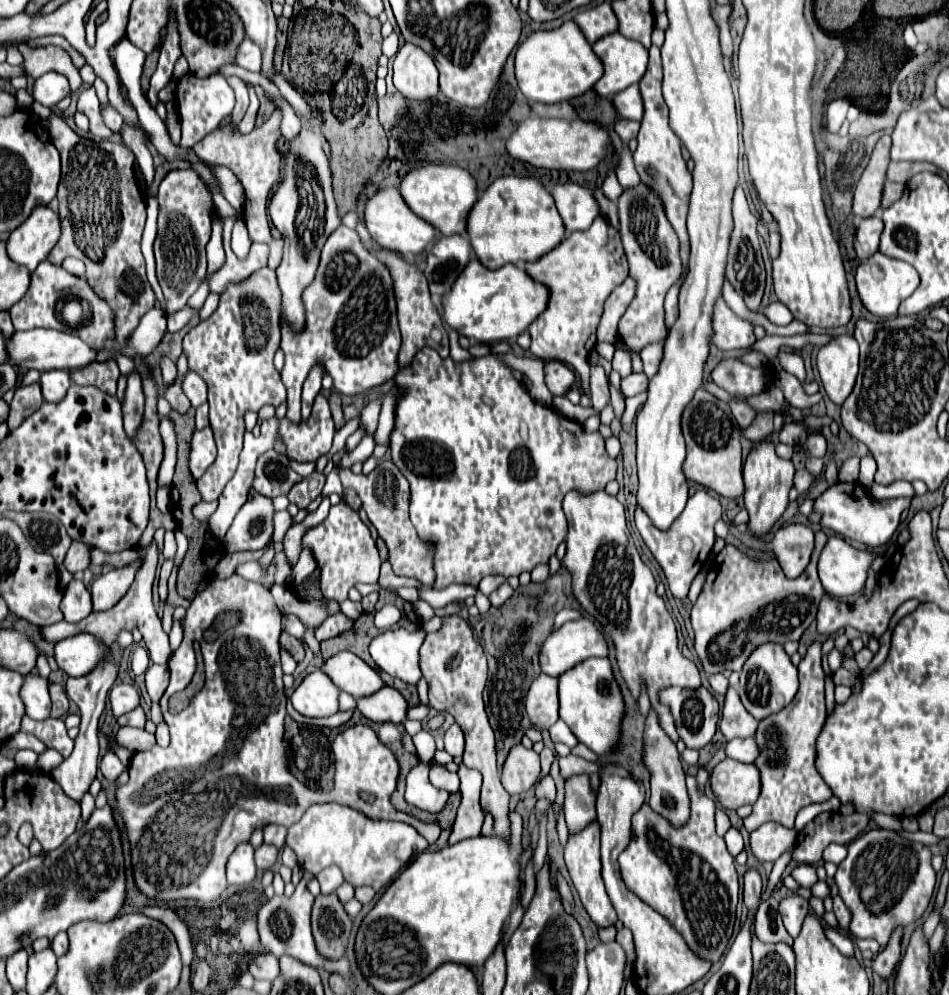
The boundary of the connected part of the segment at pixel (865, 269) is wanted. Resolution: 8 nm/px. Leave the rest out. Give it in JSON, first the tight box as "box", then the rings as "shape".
{"box":[854,252,920,318],"shape":[[[876,252],[870,258],[860,262],[858,268],[856,268],[854,278],[856,278],[856,290],[858,290],[862,306],[870,314],[880,316],[880,318],[896,316],[900,302],[906,300],[916,290],[916,286],[920,282],[920,276],[916,274],[916,270],[912,270],[912,266],[908,266],[908,262],[888,258],[888,256],[880,254],[880,252]]]}

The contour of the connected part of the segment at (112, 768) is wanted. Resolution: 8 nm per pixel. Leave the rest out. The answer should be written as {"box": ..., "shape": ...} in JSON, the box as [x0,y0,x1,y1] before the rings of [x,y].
{"box":[100,752,124,782],"shape":[[[106,752],[100,760],[100,774],[108,780],[108,782],[116,782],[118,776],[124,772],[122,762],[118,760],[118,756],[114,752]]]}

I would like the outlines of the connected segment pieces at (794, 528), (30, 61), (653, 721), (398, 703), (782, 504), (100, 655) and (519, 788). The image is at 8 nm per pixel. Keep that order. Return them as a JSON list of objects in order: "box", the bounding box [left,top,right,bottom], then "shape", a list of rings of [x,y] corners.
[{"box":[772,524,815,578],"shape":[[[790,524],[774,534],[772,550],[788,578],[796,578],[808,566],[814,544],[815,533],[805,524]]]},{"box":[20,44,82,94],"shape":[[[26,44],[20,46],[20,52],[24,56],[24,70],[26,76],[40,78],[42,74],[54,70],[58,74],[64,74],[70,82],[70,94],[74,94],[82,86],[82,78],[72,64],[66,50],[60,46],[46,46],[46,48],[30,48]]]},{"box":[644,710,690,826],"shape":[[[654,710],[650,712],[650,716],[646,720],[644,764],[652,774],[652,780],[650,780],[652,794],[650,794],[648,804],[652,806],[652,810],[656,814],[660,814],[668,822],[672,822],[672,826],[684,826],[684,822],[688,822],[688,818],[690,818],[690,798],[688,798],[688,790],[686,790],[686,776],[680,766],[680,754],[676,750],[676,744],[658,726],[658,718],[656,718]]]},{"box":[356,686,408,724],"shape":[[[384,686],[376,694],[370,694],[368,698],[358,698],[356,708],[360,710],[362,716],[366,716],[372,722],[400,724],[406,718],[408,704],[404,702],[404,698],[398,690]]]},{"box":[744,442,794,536],"shape":[[[758,442],[754,450],[748,454],[744,464],[744,508],[748,510],[748,532],[752,536],[762,536],[772,530],[776,520],[784,514],[788,506],[788,490],[792,486],[794,466],[790,460],[782,460],[776,456],[774,446],[770,442]]]},{"box":[54,634,106,676],"shape":[[[76,634],[54,644],[56,664],[68,676],[88,674],[100,660],[104,660],[104,654],[106,648],[90,634]]]},{"box":[502,744,540,794],"shape":[[[516,744],[502,770],[502,786],[508,794],[520,794],[530,790],[540,776],[540,758],[534,750],[526,750],[522,744]]]}]

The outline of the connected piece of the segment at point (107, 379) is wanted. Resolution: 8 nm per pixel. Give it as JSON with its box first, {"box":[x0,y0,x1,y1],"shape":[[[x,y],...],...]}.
{"box":[72,360,120,396],"shape":[[[114,360],[112,362],[104,362],[104,364],[92,362],[90,366],[74,372],[72,374],[72,382],[90,382],[90,384],[98,386],[100,390],[108,392],[110,396],[116,396],[118,376],[120,376],[120,370],[118,370]]]}

